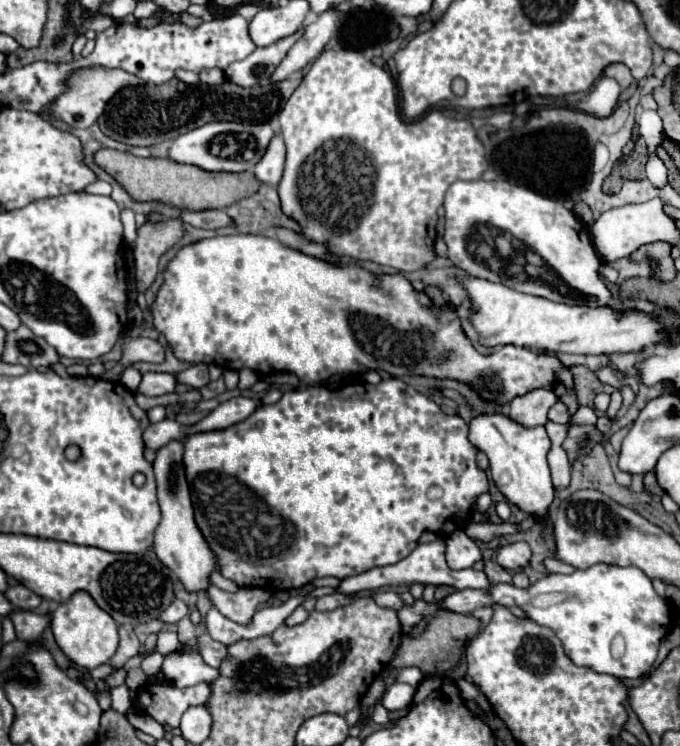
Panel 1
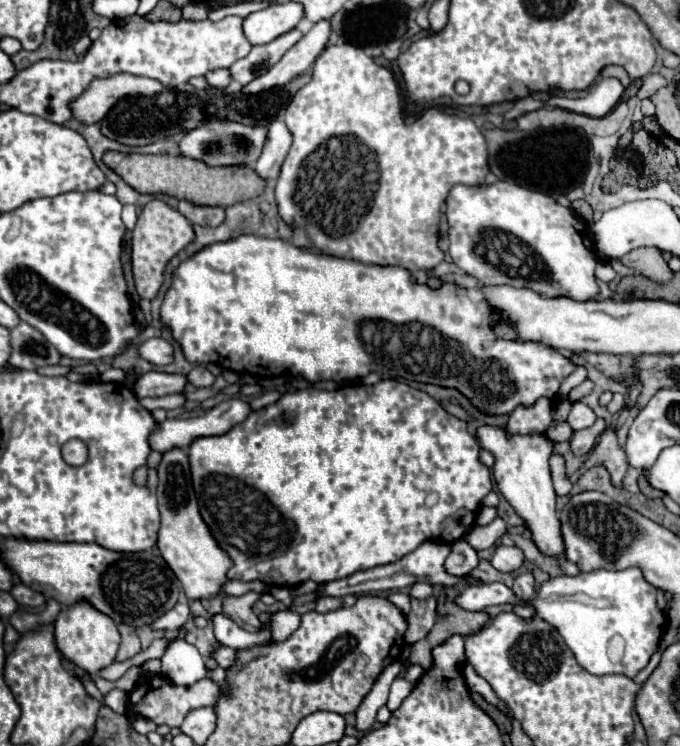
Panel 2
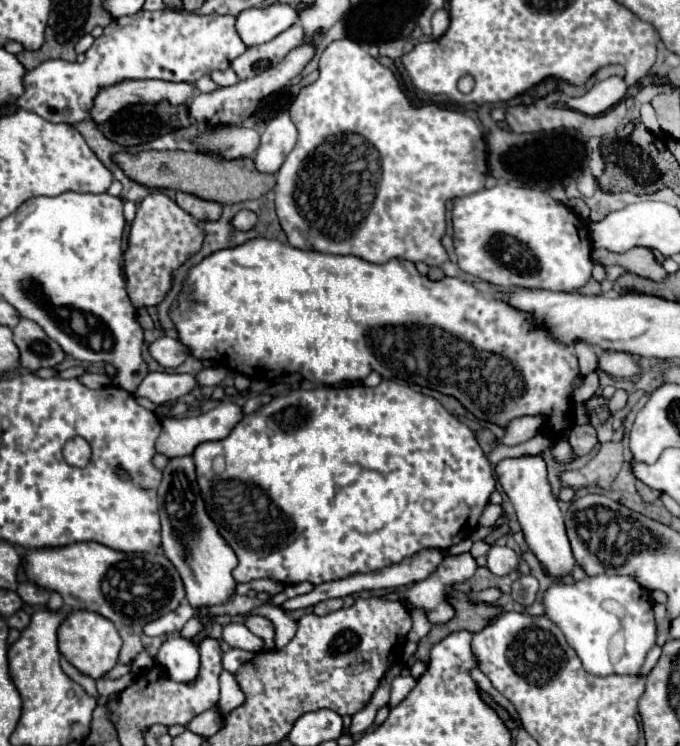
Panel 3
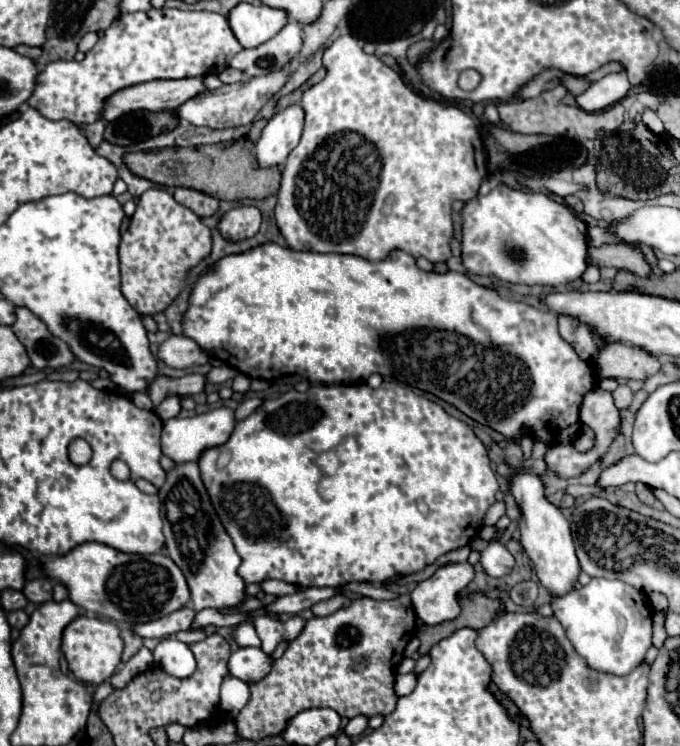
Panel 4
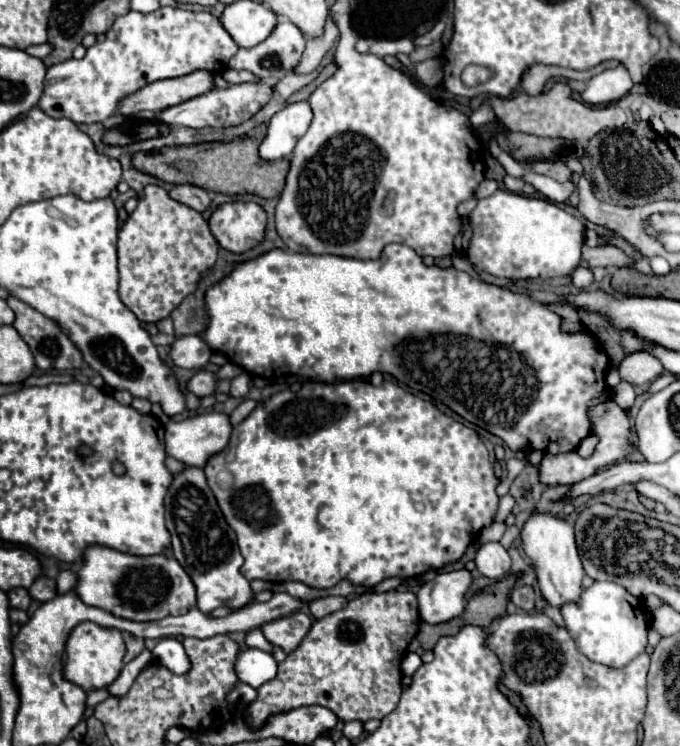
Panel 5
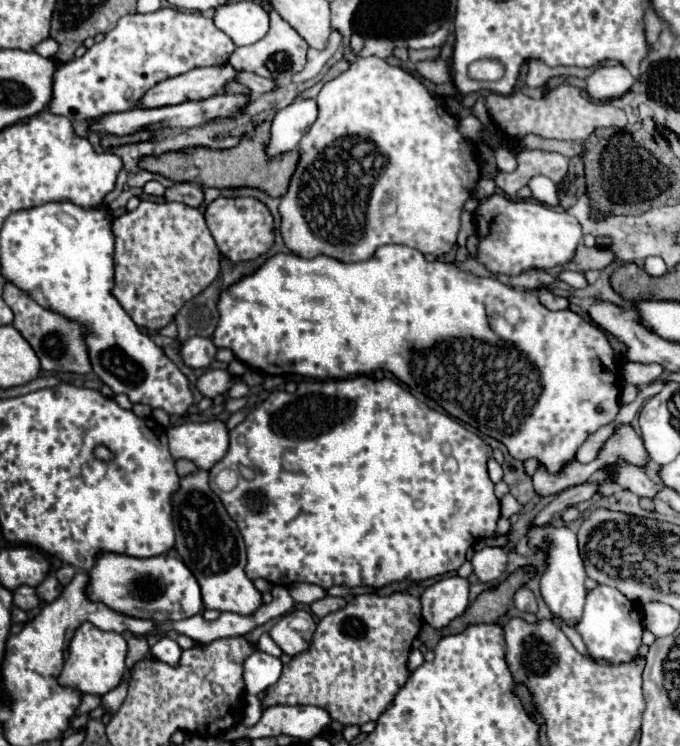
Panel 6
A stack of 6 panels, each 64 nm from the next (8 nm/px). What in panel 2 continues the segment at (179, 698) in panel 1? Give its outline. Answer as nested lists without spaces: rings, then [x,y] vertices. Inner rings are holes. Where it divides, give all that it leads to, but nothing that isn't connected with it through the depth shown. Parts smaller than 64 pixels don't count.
[[[150,676],[150,678],[142,680],[130,692],[128,702],[130,702],[130,710],[134,712],[136,718],[146,718],[146,720],[152,720],[154,724],[168,724],[170,728],[174,728],[174,726],[182,726],[182,722],[190,710],[214,706],[218,702],[218,698],[220,698],[220,688],[210,678],[202,678],[192,686],[176,686],[162,676]]]

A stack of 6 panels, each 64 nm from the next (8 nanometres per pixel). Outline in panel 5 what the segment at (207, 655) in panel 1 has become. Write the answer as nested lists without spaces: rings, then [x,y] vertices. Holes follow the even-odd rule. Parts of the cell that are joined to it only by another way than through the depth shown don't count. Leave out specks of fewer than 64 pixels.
[[[244,648],[236,660],[236,672],[240,682],[258,690],[262,684],[276,678],[278,662],[268,652],[262,652],[258,648]]]

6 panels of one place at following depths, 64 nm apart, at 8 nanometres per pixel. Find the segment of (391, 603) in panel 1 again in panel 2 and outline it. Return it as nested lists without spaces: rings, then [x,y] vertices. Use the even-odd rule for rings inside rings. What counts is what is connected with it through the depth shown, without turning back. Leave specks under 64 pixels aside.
[[[396,592],[396,594],[388,596],[388,600],[390,600],[392,604],[396,604],[404,614],[410,614],[410,596],[408,596],[408,594],[404,594],[404,592]]]

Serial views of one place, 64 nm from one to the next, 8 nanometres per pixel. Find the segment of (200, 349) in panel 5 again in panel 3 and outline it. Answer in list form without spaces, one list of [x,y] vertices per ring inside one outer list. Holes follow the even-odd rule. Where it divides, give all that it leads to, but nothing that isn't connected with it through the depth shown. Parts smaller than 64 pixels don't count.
[[[158,338],[152,346],[150,346],[150,354],[158,360],[160,366],[164,368],[178,368],[180,364],[184,364],[186,358],[190,358],[190,350],[188,346],[184,346],[178,338]]]

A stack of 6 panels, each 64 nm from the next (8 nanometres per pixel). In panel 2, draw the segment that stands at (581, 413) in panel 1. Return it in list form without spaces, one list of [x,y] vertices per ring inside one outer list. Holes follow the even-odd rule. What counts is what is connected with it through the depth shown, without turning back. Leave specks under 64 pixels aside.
[[[574,402],[572,404],[572,410],[568,414],[568,424],[574,428],[574,430],[580,430],[580,428],[588,428],[596,422],[596,414],[591,408],[588,408],[586,404],[582,402]]]

